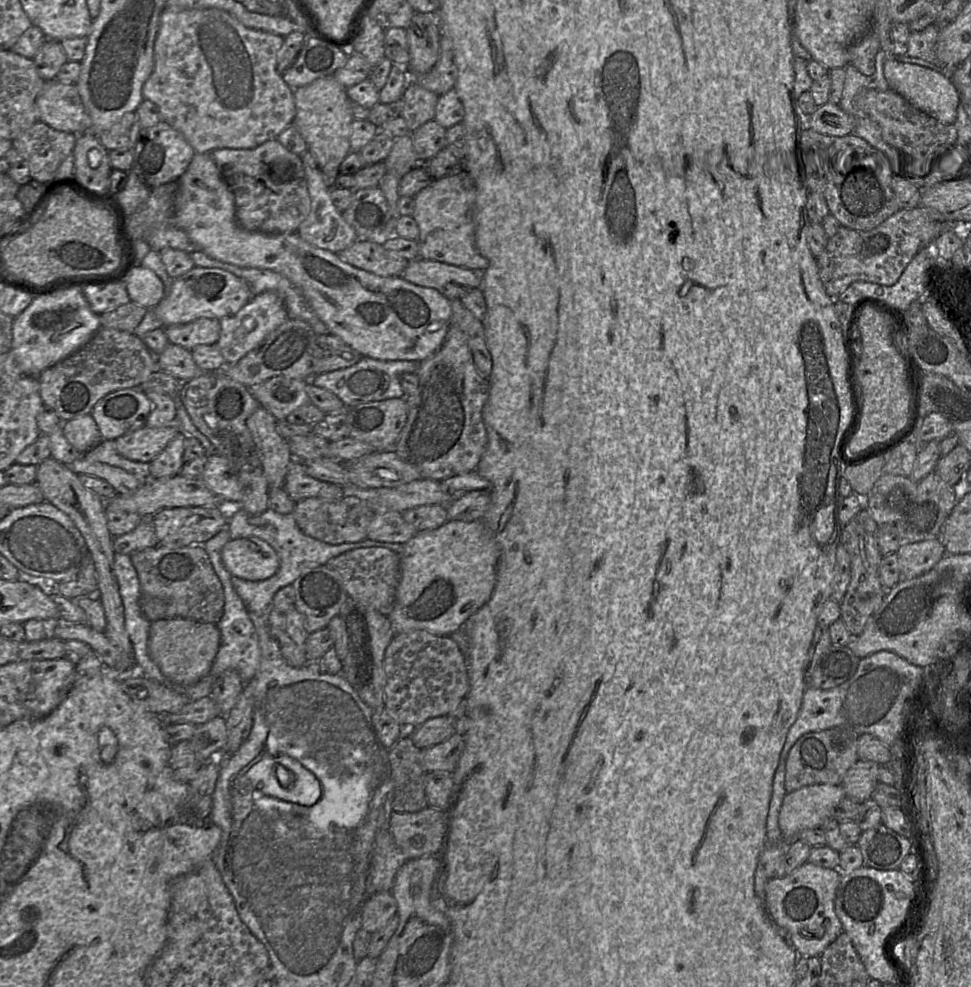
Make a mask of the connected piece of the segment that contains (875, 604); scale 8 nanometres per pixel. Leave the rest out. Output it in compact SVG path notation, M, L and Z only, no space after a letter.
M863 508L851 521L843 526L839 543L848 552L851 560L851 579L846 593L840 604L842 621L847 630L855 636L862 633L869 617L880 607L886 591L879 578L879 567L883 555L881 554L877 540L878 524L873 520L866 508Z

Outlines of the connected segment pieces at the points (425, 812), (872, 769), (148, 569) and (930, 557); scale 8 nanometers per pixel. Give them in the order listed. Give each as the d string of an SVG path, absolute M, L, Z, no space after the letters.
M429 806L412 813L393 811L390 831L407 860L439 854L448 832L447 811Z
M859 760L846 773L841 786L844 788L846 797L857 802L871 799L872 792L878 783L880 764Z
M159 544L135 551L130 558L138 573L141 595L164 600L169 606L166 616L210 624L221 620L224 590L204 545L177 547Z
M940 539L902 543L897 550L901 580L910 580L930 571L945 555Z

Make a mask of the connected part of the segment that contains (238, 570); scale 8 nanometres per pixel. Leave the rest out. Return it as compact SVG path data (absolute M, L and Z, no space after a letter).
M259 537L230 539L221 551L225 568L233 577L261 581L274 575L279 568L275 550Z

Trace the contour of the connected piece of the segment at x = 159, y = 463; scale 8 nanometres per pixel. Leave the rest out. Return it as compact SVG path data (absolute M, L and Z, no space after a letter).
M179 432L165 449L150 463L151 478L178 475L184 464L183 455L187 437Z

